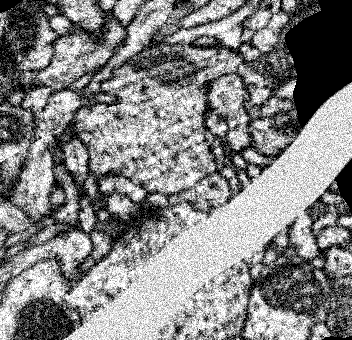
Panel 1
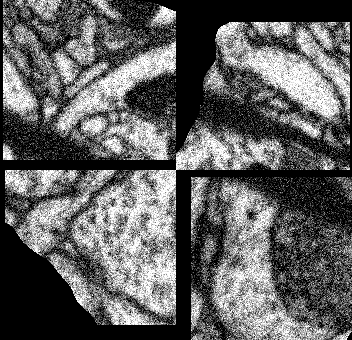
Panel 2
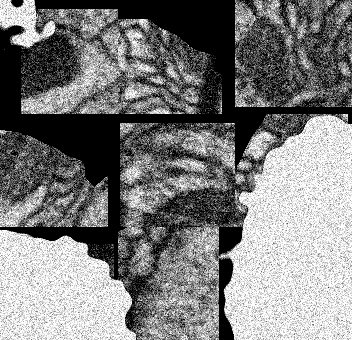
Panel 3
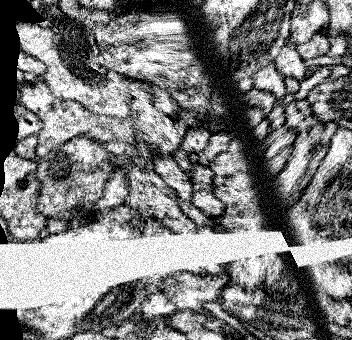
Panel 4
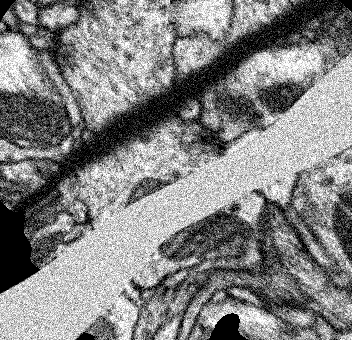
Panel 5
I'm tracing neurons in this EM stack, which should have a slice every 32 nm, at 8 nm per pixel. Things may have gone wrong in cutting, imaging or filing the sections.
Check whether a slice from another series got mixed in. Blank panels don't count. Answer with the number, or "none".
2

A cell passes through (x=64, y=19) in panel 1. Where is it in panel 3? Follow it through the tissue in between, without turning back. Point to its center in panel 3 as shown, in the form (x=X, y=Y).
(x=192, y=163)

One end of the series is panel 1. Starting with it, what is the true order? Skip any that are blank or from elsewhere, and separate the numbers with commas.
1, 4, 3, 5

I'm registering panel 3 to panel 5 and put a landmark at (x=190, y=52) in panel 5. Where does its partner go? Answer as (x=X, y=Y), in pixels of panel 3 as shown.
(x=112, y=40)

